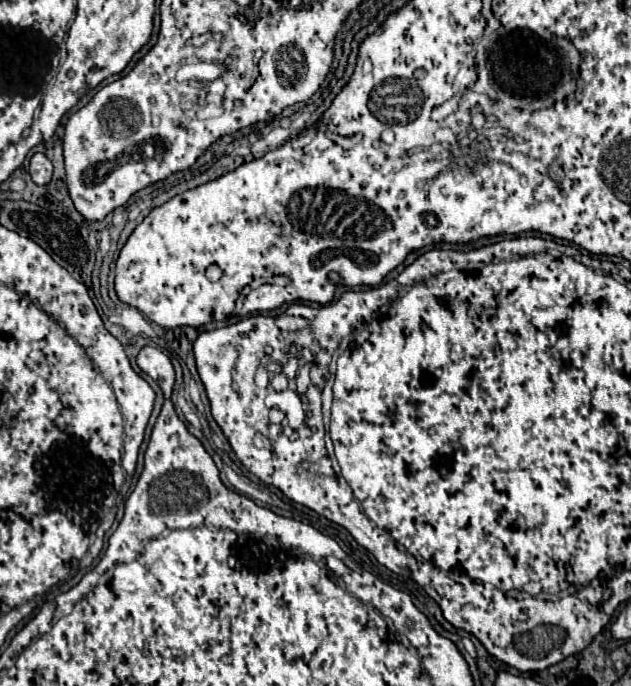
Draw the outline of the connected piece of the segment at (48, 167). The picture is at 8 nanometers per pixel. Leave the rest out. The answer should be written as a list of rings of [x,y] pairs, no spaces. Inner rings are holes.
[[[34,153],[30,159],[30,175],[36,185],[46,185],[52,177],[52,163],[44,153]]]

